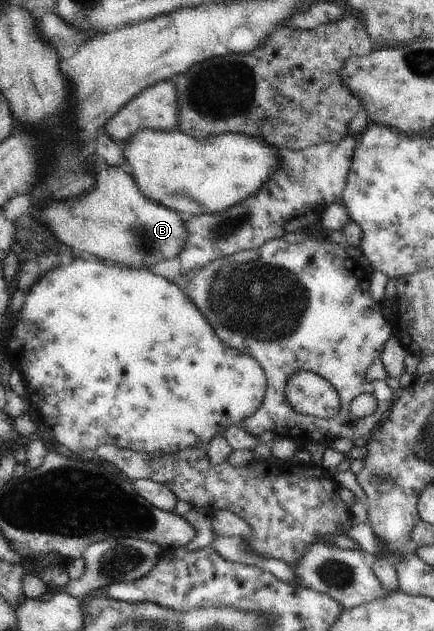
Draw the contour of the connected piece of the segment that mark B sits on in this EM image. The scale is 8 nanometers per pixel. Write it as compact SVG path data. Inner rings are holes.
M93 163L91 174L95 178L95 190L87 196L81 196L79 200L67 200L67 202L53 202L47 204L47 208L41 210L43 218L53 228L55 237L59 242L65 244L75 254L93 254L101 260L111 260L125 266L139 266L139 268L151 268L159 262L165 262L175 258L183 250L183 244L187 240L187 228L185 228L185 217L180 212L175 212L161 204L155 204L143 196L140 188L137 188L131 173L122 167L97 165Z

